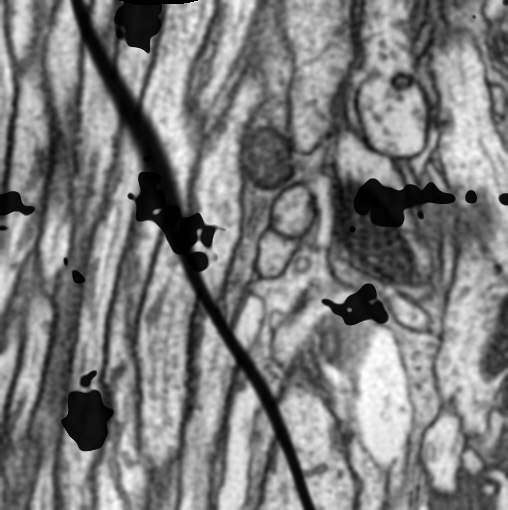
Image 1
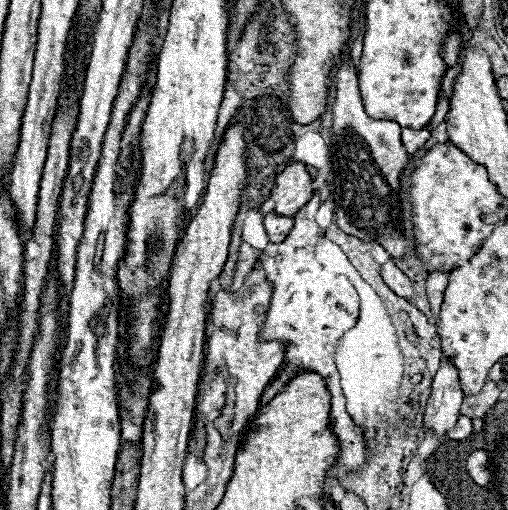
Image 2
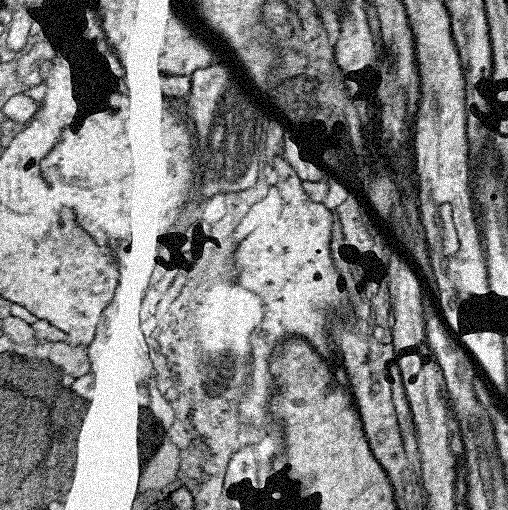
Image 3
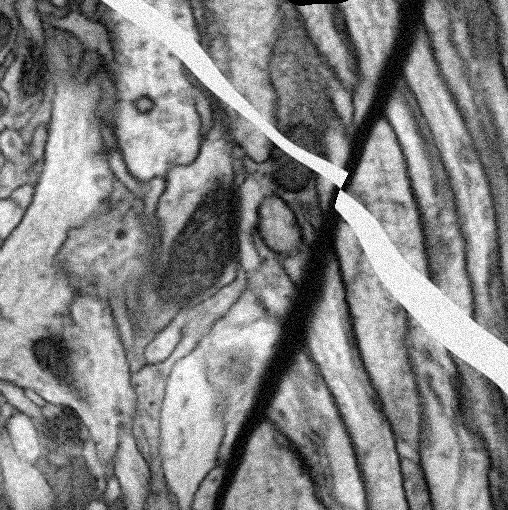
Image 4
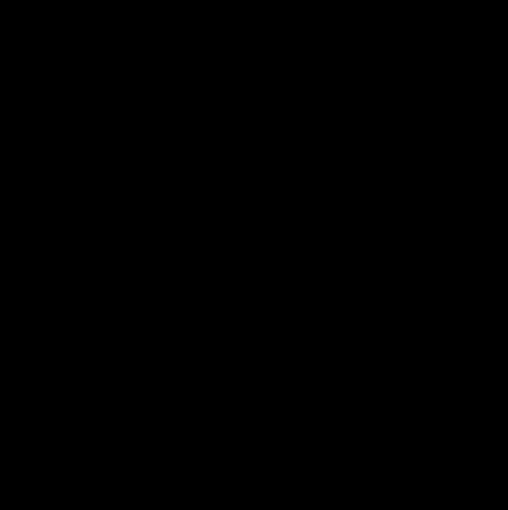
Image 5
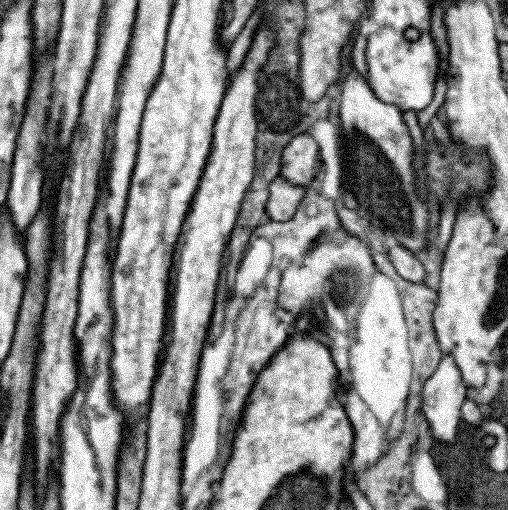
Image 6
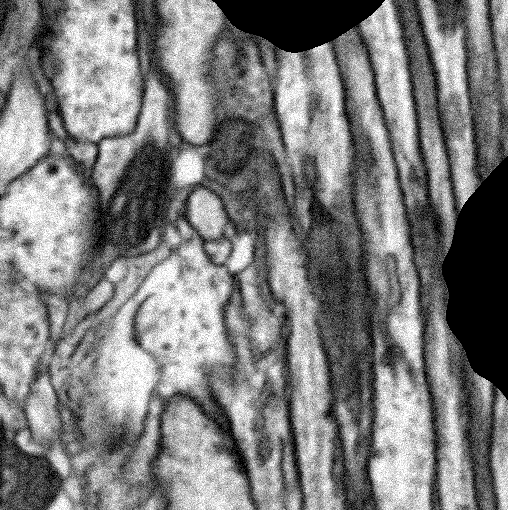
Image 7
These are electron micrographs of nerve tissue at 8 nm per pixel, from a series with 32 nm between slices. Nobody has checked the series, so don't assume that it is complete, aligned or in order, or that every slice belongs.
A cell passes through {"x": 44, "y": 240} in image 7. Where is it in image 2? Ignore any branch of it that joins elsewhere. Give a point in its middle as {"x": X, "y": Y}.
{"x": 455, "y": 209}

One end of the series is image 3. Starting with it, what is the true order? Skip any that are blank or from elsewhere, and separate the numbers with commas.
3, 7, 2, 4, 6, 1

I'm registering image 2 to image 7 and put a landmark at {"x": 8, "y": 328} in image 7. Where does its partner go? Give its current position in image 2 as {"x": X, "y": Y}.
{"x": 484, "y": 314}

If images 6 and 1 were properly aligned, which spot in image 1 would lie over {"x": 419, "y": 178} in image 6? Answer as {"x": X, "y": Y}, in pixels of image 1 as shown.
{"x": 417, "y": 224}

